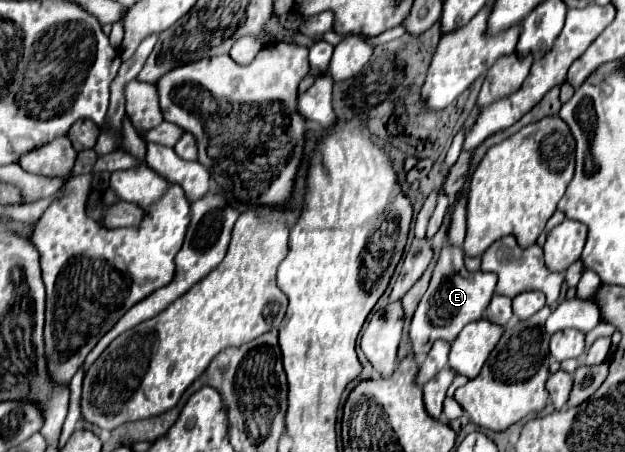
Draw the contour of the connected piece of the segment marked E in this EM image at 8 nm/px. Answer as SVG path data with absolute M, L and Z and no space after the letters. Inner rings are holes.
M445 244L433 270L429 288L411 318L409 336L413 340L413 352L417 356L425 356L431 350L433 342L439 338L445 342L453 342L471 320L477 320L485 314L495 294L495 282L497 276L493 272L469 272L463 264L461 248L449 248L449 244Z

